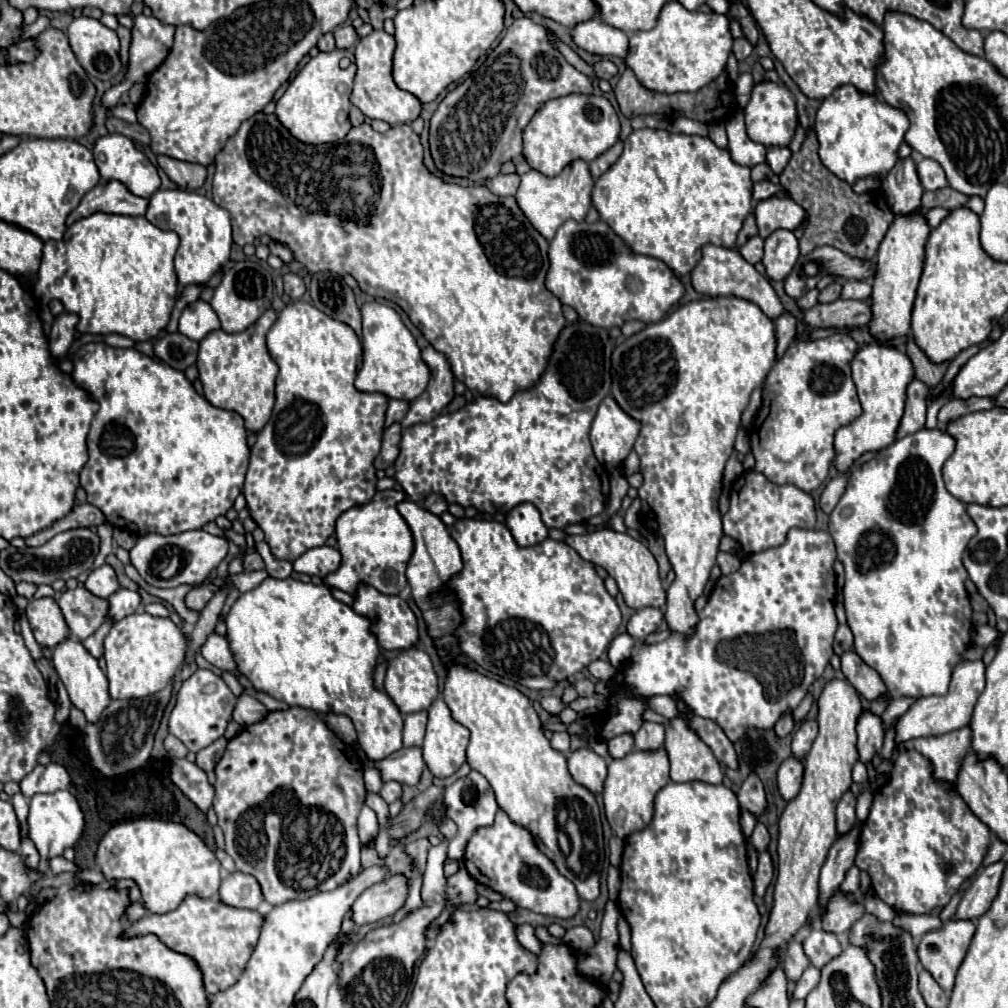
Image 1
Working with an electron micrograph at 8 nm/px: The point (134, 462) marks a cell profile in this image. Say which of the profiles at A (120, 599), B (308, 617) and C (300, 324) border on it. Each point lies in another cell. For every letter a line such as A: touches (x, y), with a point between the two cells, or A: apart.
A: apart
B: apart
C: touches (246, 471)

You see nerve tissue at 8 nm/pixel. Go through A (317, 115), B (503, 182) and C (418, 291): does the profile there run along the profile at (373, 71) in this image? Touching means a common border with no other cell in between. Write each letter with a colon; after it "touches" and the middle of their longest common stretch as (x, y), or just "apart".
A: touches (353, 82)
B: apart
C: touches (399, 124)

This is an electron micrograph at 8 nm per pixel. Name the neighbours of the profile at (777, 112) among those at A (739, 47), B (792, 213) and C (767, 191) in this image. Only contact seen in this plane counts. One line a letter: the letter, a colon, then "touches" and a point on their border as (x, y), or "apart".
A: apart
B: apart
C: apart

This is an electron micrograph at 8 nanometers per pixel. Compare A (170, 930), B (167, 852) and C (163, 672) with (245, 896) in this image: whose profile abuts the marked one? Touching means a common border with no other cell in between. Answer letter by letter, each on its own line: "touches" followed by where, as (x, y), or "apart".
A: touches (236, 907)
B: touches (218, 886)
C: apart

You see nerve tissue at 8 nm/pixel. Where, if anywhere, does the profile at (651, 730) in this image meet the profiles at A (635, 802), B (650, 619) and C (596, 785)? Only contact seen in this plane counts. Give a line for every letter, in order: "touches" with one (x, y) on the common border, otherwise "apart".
A: touches (648, 751)
B: apart
C: apart

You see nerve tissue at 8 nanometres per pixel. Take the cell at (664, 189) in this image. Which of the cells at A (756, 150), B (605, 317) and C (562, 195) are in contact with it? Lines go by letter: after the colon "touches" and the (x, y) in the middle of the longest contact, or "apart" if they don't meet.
A: touches (735, 161)
B: touches (638, 253)
C: touches (591, 193)

